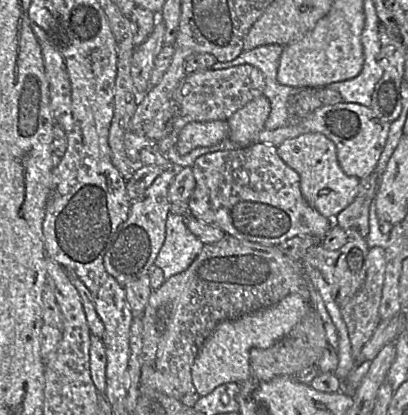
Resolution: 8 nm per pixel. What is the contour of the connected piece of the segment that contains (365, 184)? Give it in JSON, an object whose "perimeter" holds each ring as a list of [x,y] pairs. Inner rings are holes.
{"perimeter":[[[373,171],[360,179],[358,192],[352,203],[332,219],[333,224],[346,232],[349,240],[365,238],[370,231],[370,208],[373,205],[381,175]]]}

